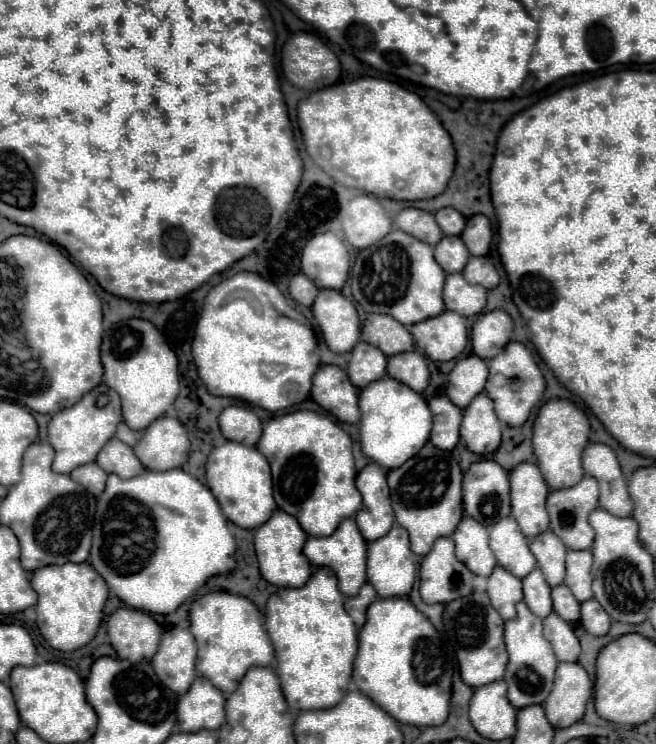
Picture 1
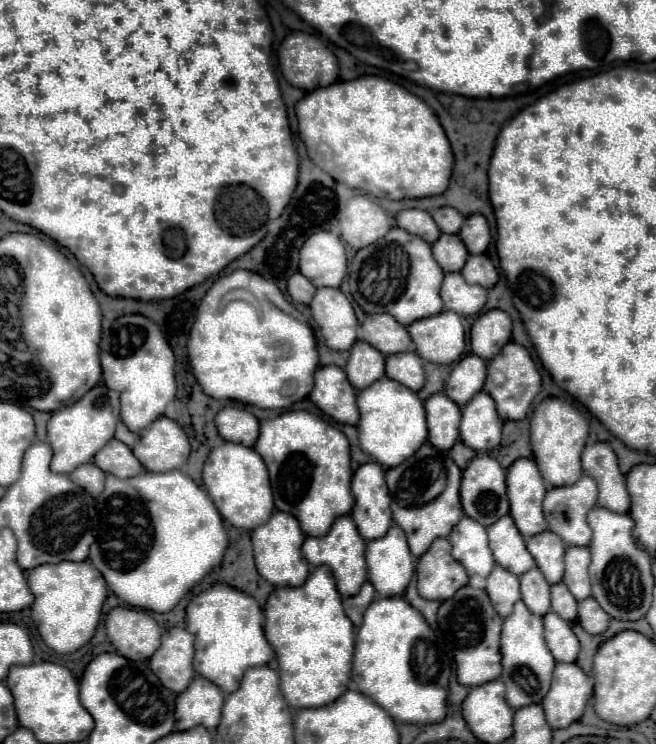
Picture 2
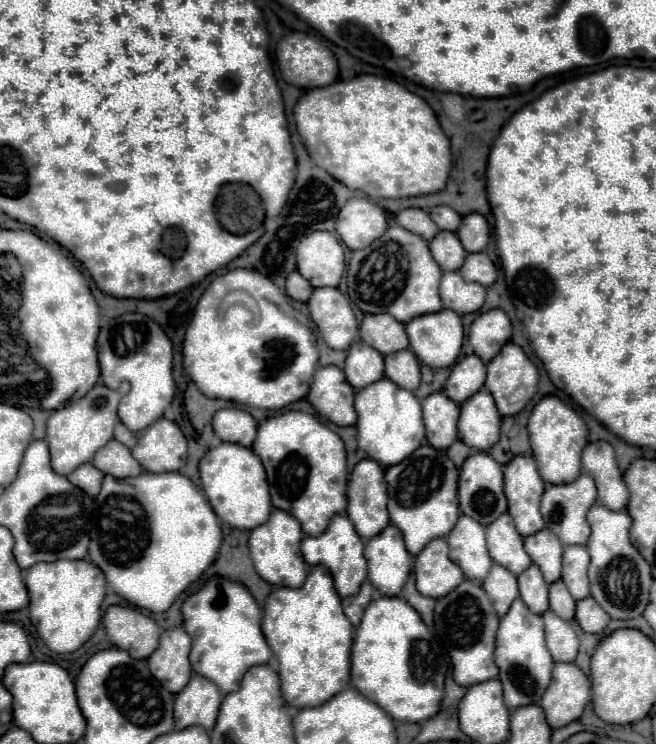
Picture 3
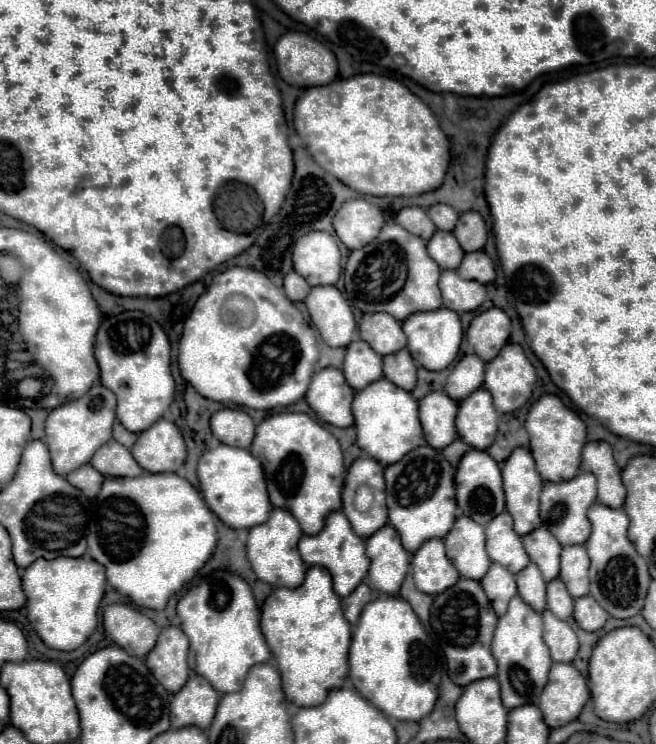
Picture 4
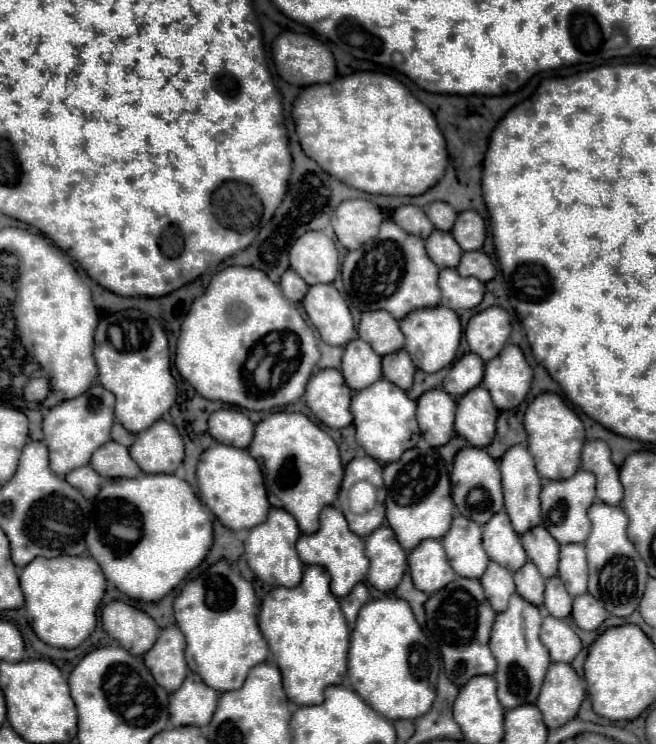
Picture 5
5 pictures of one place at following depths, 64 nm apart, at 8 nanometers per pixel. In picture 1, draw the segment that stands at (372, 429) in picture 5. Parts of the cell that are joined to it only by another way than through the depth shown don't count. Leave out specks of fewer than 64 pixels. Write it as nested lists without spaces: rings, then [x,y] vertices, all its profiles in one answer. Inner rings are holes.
[[[384,376],[368,384],[360,392],[360,412],[362,420],[358,426],[362,452],[384,470],[400,468],[406,460],[414,458],[430,438],[432,412],[426,400],[394,378]]]

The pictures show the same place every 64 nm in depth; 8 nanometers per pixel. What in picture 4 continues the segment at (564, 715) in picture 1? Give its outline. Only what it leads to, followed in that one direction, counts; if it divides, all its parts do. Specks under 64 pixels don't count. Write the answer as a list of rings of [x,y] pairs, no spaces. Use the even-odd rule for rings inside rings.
[[[554,664],[538,706],[548,726],[558,728],[576,720],[588,698],[590,690],[586,678],[572,664]]]

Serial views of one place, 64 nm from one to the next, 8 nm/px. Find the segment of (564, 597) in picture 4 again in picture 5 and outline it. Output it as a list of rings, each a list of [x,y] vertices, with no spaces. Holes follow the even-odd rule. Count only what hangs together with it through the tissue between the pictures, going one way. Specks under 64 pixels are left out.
[[[558,576],[546,580],[544,608],[554,618],[568,618],[572,612],[572,596],[566,592],[566,588]]]

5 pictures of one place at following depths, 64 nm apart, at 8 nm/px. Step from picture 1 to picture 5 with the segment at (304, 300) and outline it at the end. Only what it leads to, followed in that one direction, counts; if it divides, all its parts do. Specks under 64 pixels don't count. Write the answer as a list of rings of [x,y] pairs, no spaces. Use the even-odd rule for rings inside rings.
[[[288,268],[288,270],[282,274],[280,288],[282,288],[282,292],[284,292],[284,296],[286,296],[288,300],[292,300],[292,302],[302,302],[310,286],[308,286],[292,268]]]

